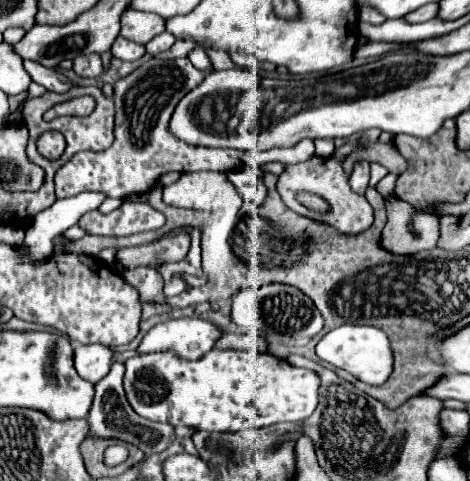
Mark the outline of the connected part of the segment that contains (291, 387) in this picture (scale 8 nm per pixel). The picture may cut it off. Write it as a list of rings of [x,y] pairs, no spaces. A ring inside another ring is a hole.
[[[212,349],[196,361],[168,353],[146,353],[126,361],[124,389],[132,409],[150,421],[202,431],[242,431],[280,421],[304,421],[318,403],[320,377],[288,361],[258,351]]]

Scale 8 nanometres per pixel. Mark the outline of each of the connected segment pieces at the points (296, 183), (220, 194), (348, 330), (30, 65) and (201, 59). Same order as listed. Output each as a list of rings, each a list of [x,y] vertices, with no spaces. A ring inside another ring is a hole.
[[[314,155],[312,159],[304,161],[304,163],[288,165],[288,167],[284,169],[284,173],[280,175],[280,179],[278,179],[278,193],[280,193],[280,197],[284,199],[284,203],[286,203],[292,211],[296,211],[296,213],[300,213],[300,215],[306,215],[306,217],[312,217],[312,219],[320,219],[320,221],[324,221],[324,223],[330,223],[332,227],[336,227],[336,229],[342,231],[342,233],[360,233],[360,231],[368,229],[368,227],[372,225],[372,221],[374,221],[370,203],[366,201],[364,195],[358,195],[358,193],[354,193],[354,191],[350,189],[350,185],[348,185],[348,175],[344,173],[342,161],[338,161],[334,155],[330,155],[330,157],[318,157],[318,155]],[[302,191],[314,193],[314,195],[322,197],[322,199],[330,205],[330,209],[328,209],[326,213],[316,213],[316,211],[304,207],[304,205],[296,199],[298,193],[302,193]]]
[[[184,173],[176,183],[164,187],[164,203],[202,211],[228,211],[242,205],[242,197],[224,173]]]
[[[342,325],[342,327],[332,329],[316,345],[316,355],[322,361],[326,361],[338,369],[352,373],[356,379],[360,379],[368,385],[382,385],[390,377],[392,363],[394,363],[388,337],[380,329],[370,327],[370,325]],[[384,367],[386,367],[386,371],[384,371]]]
[[[24,61],[24,69],[26,73],[32,77],[34,83],[46,87],[48,91],[56,91],[56,93],[64,93],[72,87],[72,83],[56,69],[48,69],[36,61]]]
[[[198,47],[198,49],[194,49],[190,55],[188,55],[188,59],[192,61],[192,65],[196,67],[196,69],[204,69],[204,71],[212,71],[212,63],[210,63],[210,57],[206,55],[206,51],[202,49],[202,47]]]

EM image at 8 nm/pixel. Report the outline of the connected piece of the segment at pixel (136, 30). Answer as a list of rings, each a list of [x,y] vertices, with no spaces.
[[[124,11],[122,15],[122,31],[120,35],[126,39],[132,39],[136,43],[146,45],[152,37],[160,35],[164,31],[164,19],[154,13],[144,11]]]

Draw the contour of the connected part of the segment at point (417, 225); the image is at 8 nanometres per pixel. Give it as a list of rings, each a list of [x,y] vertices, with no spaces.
[[[398,197],[386,199],[388,221],[382,229],[380,245],[396,255],[414,255],[432,249],[438,241],[438,217],[416,213],[412,205]]]

